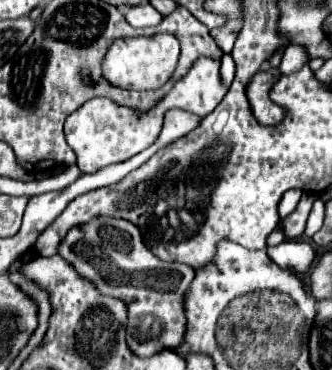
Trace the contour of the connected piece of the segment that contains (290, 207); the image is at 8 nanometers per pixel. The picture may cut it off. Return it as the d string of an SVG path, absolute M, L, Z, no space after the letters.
M287 190L287 192L283 194L283 198L281 198L281 206L279 206L279 214L281 214L281 218L289 216L289 214L297 208L301 194L303 194L301 190Z

